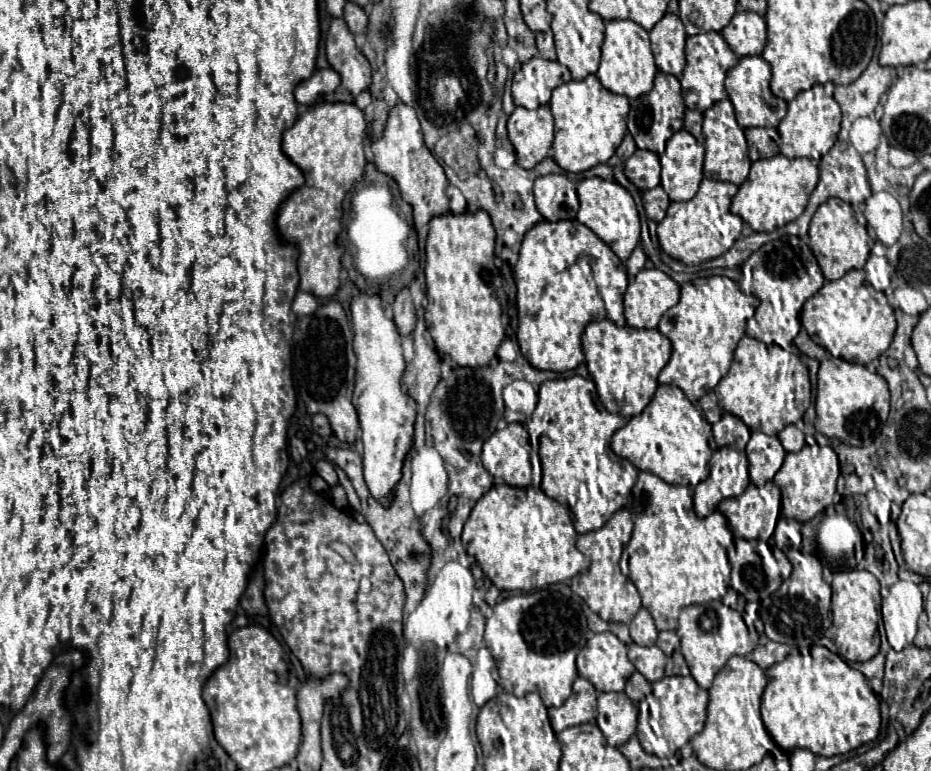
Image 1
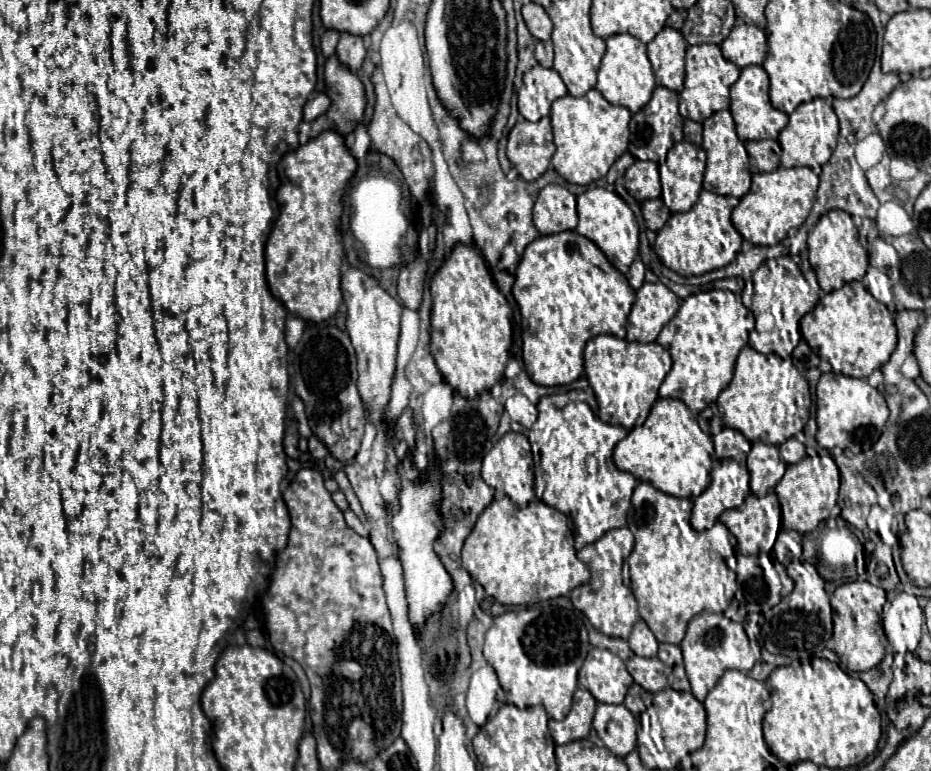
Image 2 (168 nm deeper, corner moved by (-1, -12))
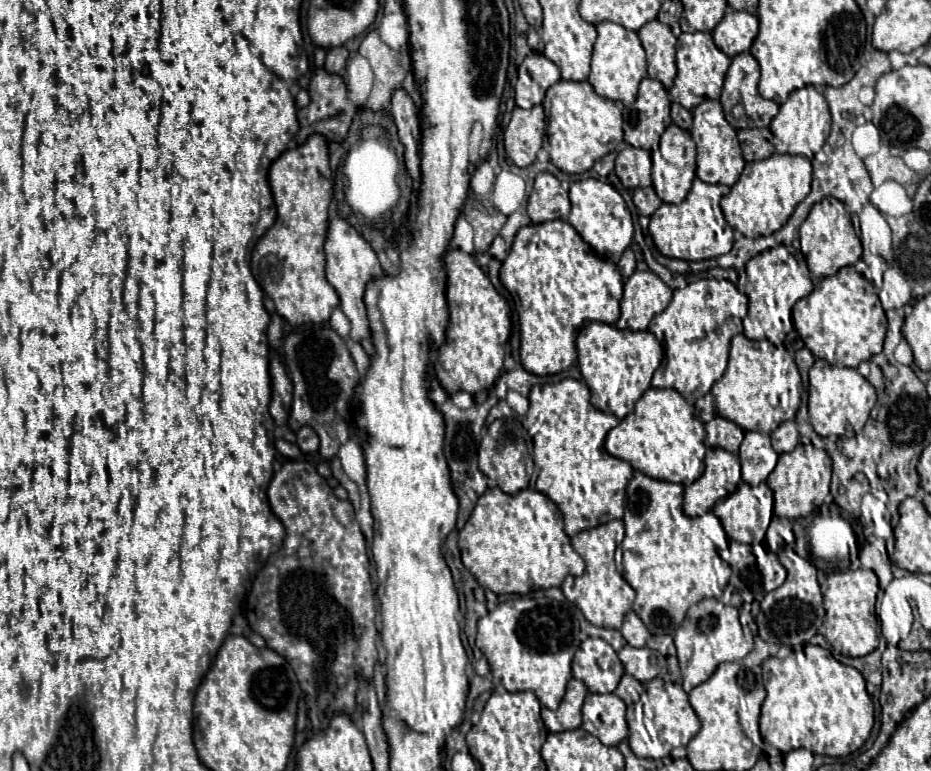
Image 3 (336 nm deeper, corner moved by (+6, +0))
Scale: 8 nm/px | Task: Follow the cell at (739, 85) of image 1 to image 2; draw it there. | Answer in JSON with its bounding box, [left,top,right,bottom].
[730,65,788,141]

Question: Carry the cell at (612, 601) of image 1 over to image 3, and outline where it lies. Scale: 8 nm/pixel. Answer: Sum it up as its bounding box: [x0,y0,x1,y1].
[563,521,635,629]

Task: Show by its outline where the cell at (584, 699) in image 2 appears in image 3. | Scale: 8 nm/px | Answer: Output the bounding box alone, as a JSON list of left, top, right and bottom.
[541,679,587,733]

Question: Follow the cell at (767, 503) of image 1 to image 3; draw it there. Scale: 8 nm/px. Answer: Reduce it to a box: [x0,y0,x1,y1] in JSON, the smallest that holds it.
[713,481,774,544]

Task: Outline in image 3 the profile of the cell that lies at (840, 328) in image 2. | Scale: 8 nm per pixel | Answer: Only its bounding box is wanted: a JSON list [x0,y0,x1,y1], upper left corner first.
[793,267,887,367]

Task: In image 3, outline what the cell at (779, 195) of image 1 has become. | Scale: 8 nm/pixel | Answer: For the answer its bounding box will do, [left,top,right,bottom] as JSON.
[721,153,811,237]

